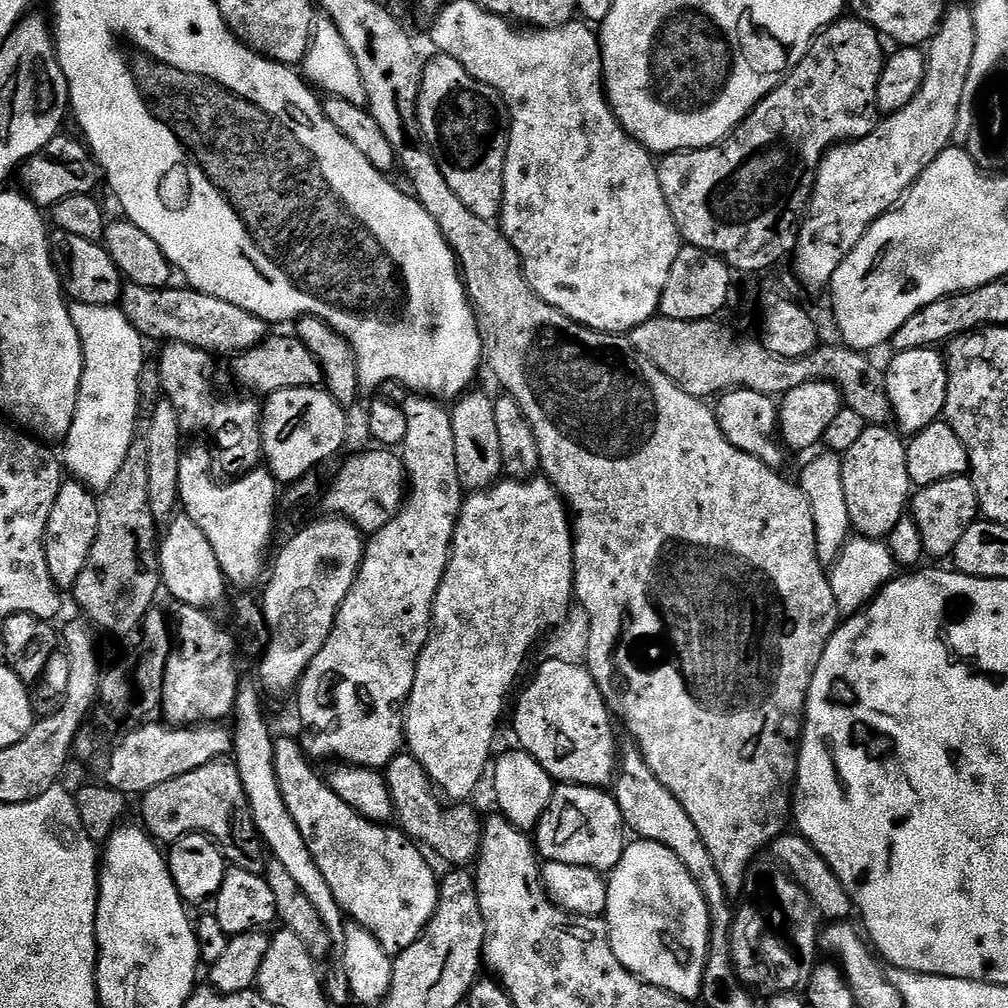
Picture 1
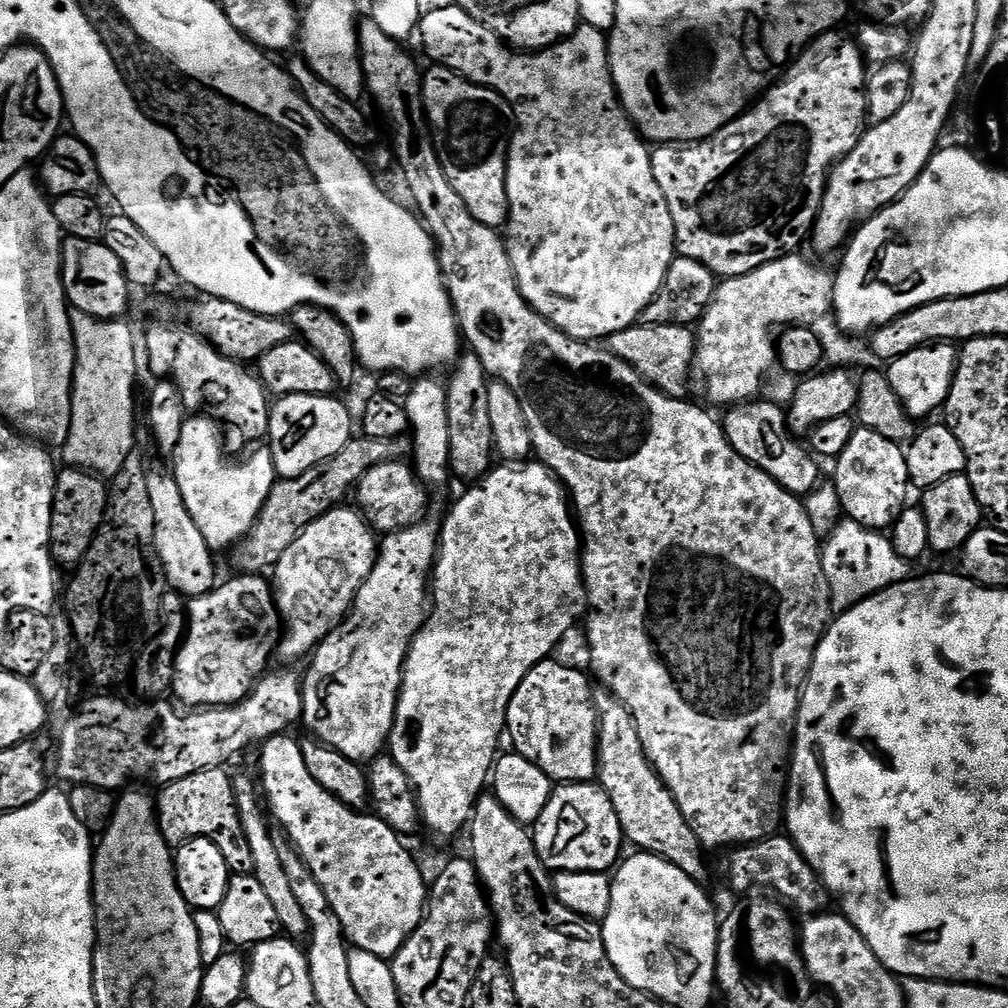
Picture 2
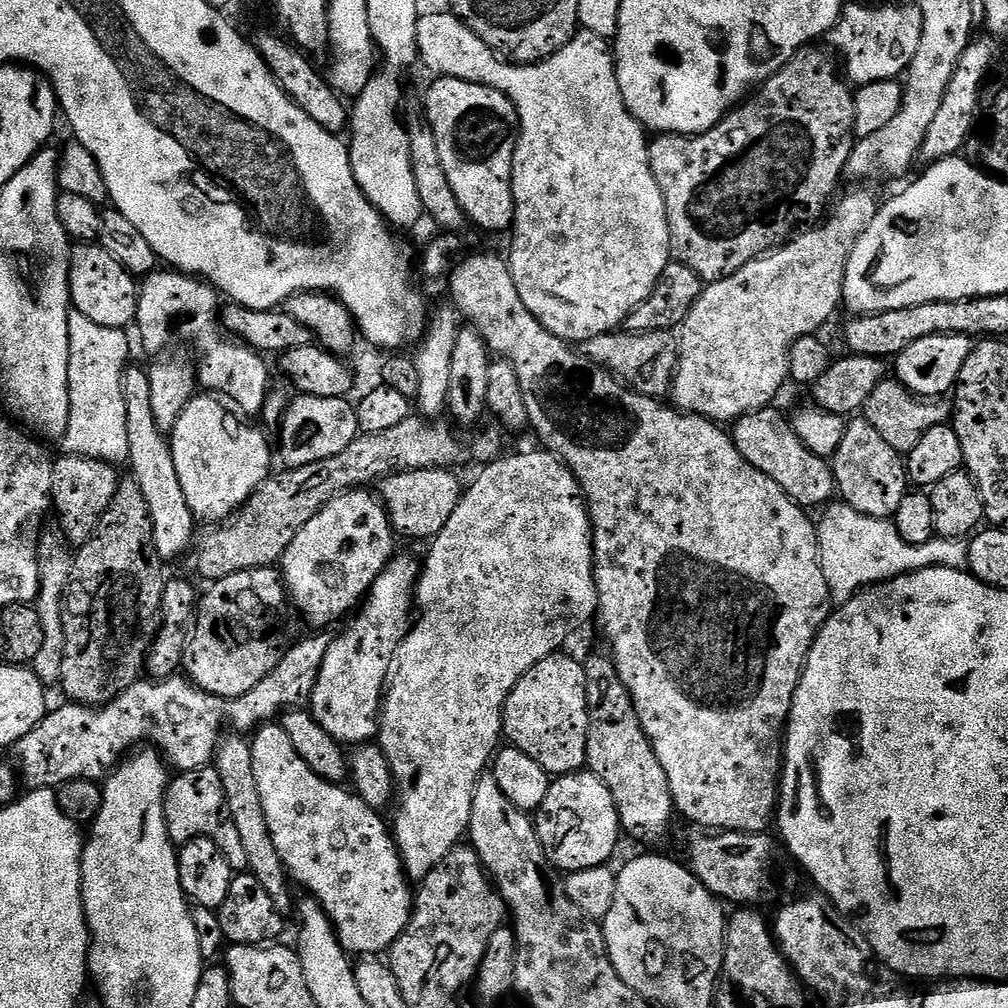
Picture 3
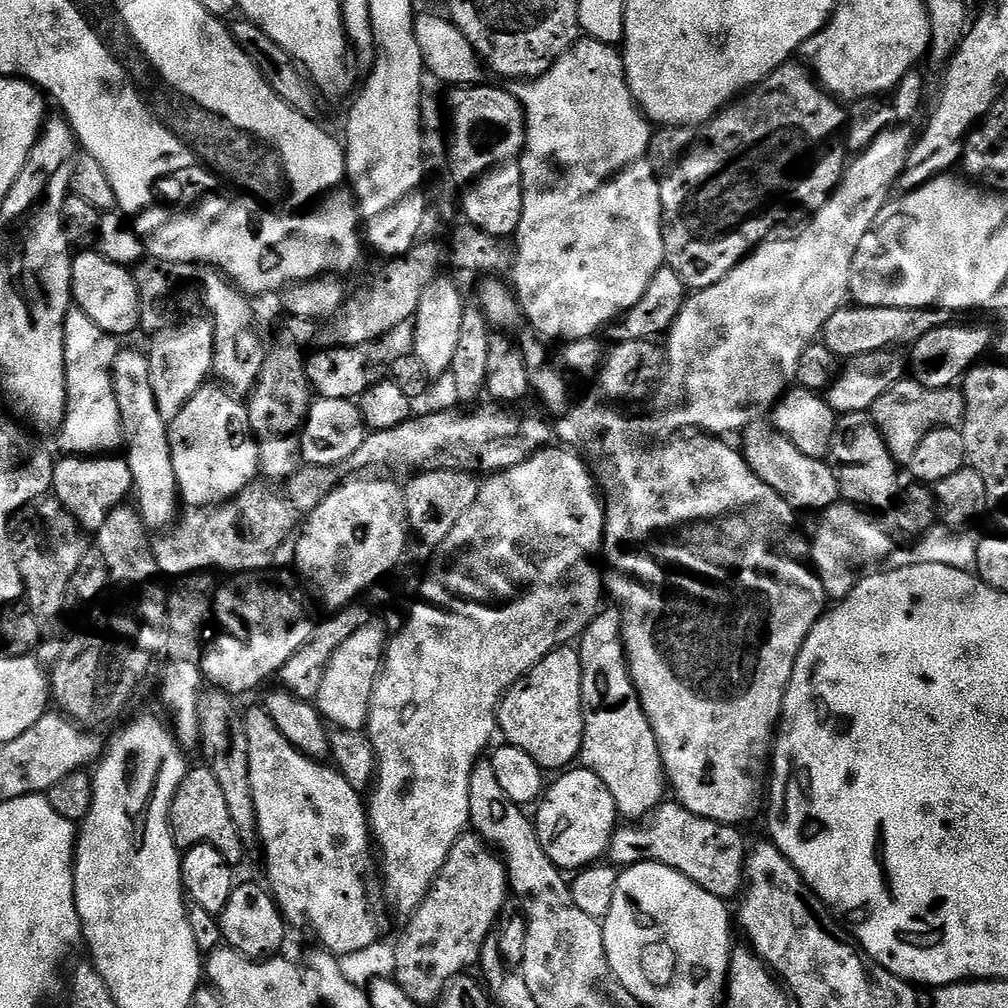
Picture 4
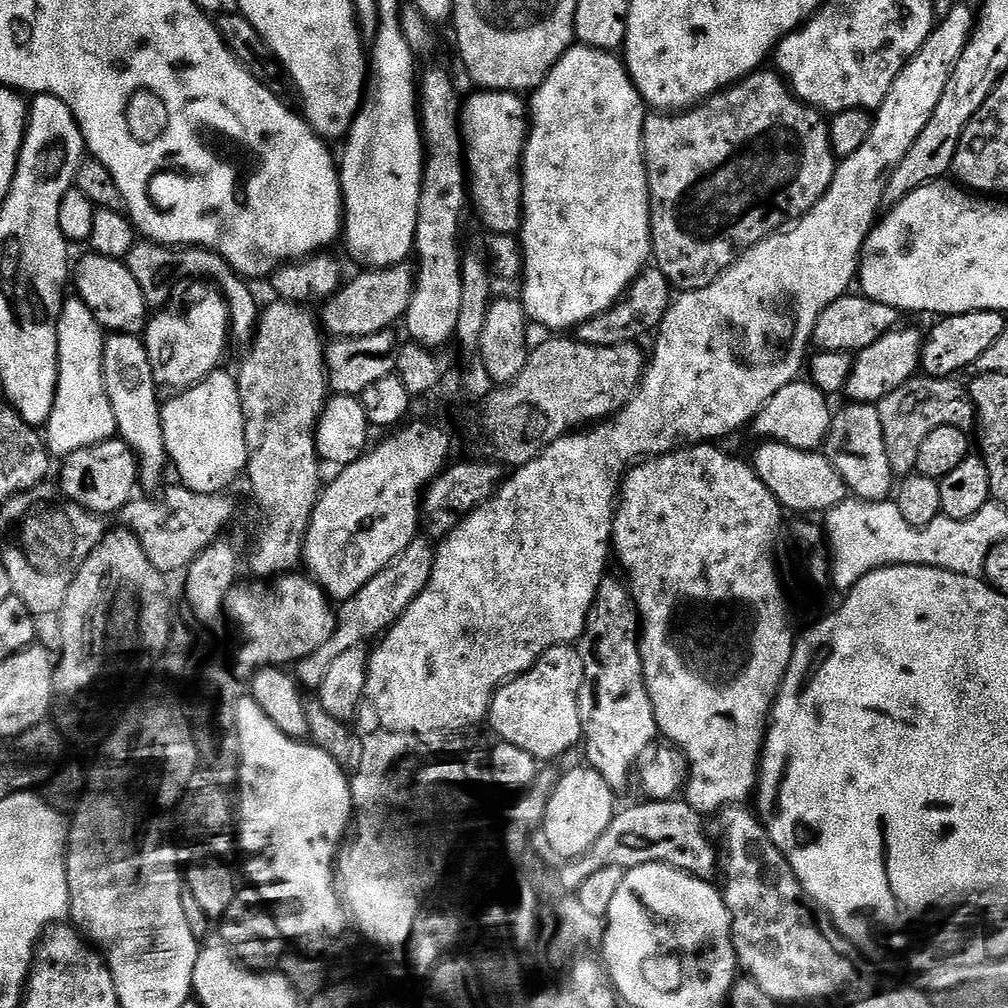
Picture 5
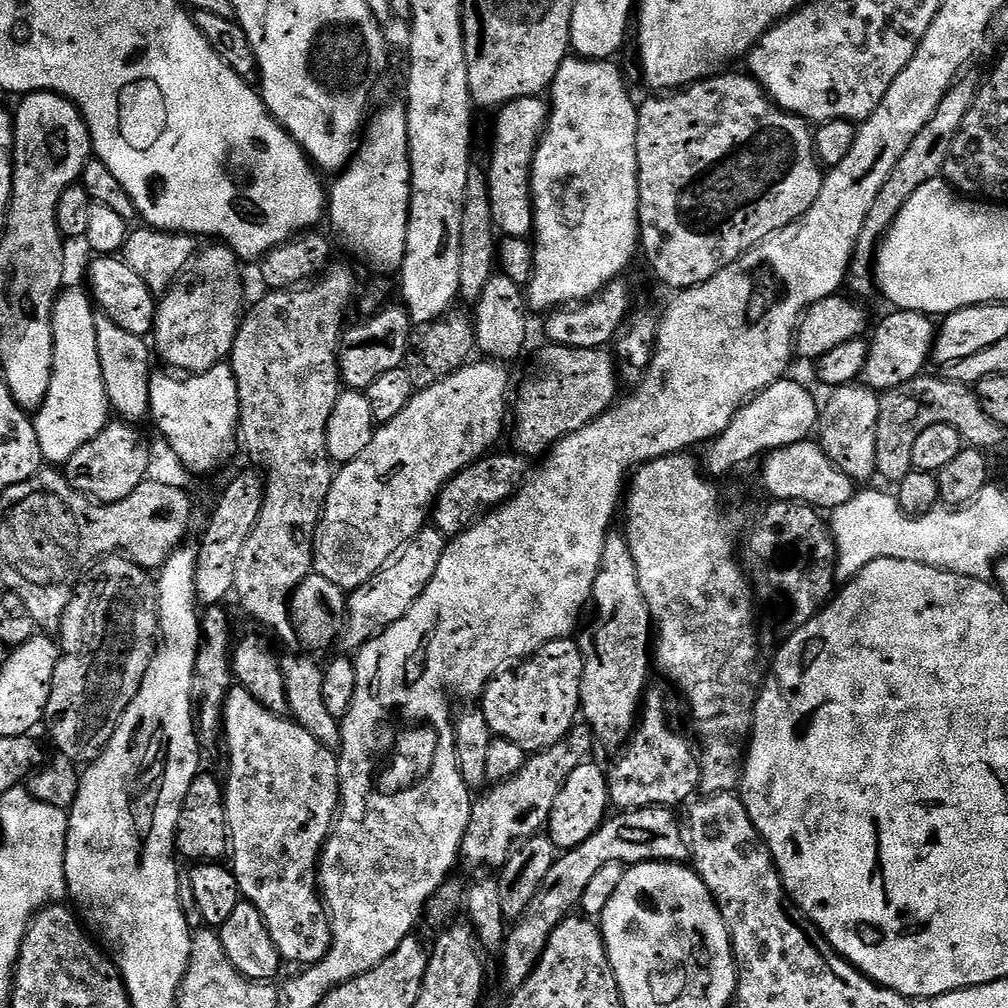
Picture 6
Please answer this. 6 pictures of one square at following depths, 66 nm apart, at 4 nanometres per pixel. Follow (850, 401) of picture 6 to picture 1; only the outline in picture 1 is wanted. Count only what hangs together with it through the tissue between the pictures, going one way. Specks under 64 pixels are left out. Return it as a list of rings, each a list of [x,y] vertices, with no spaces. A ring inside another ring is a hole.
[[[868,426],[865,427],[862,438],[858,438],[858,442],[854,442],[854,446],[850,446],[850,450],[842,454],[840,469],[842,490],[846,494],[846,510],[850,514],[853,529],[859,535],[871,540],[884,540],[890,534],[890,530],[894,530],[894,526],[898,526],[898,522],[905,519],[914,491],[914,486],[910,482],[910,470],[906,470],[907,449],[908,445],[899,431],[888,426]]]

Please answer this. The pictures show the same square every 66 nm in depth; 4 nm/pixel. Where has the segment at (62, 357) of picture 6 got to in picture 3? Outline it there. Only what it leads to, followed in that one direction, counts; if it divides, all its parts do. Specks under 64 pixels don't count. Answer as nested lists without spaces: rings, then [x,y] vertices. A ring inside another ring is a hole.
[[[72,310],[68,313],[70,422],[62,447],[69,456],[104,460],[113,466],[119,465],[119,460],[127,461],[128,439],[122,377],[129,363],[128,334],[122,328],[98,326],[98,322],[90,322],[90,318],[81,312]]]

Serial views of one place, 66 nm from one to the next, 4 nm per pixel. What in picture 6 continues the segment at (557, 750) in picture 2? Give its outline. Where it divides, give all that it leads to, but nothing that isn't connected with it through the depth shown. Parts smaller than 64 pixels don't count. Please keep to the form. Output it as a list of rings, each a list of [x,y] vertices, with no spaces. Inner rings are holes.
[[[569,638],[542,646],[537,655],[495,676],[482,693],[482,711],[493,737],[522,746],[525,754],[542,752],[565,740],[568,732],[577,727],[582,712],[580,687],[583,669],[580,645]]]

